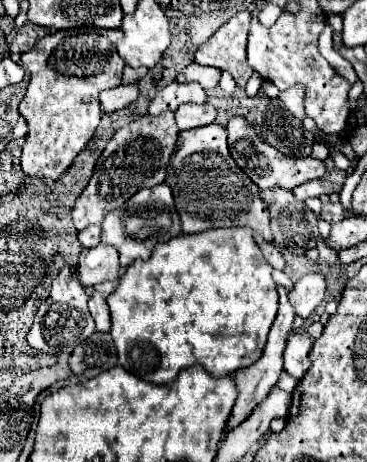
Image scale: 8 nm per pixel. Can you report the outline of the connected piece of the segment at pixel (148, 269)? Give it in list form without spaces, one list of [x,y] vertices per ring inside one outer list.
[[[213,228],[201,234],[179,234],[165,244],[157,244],[149,260],[137,260],[125,268],[119,286],[107,298],[119,364],[153,384],[169,384],[183,368],[193,364],[201,364],[215,378],[255,364],[277,316],[279,296],[271,272],[273,268],[263,258],[249,228]]]

